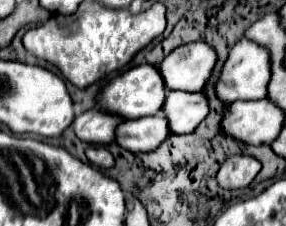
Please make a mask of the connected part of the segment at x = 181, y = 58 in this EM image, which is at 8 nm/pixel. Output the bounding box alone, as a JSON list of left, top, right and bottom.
[157,41,217,91]

